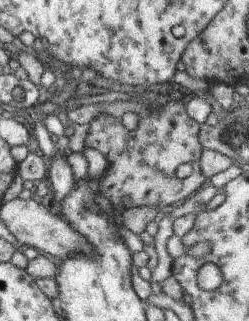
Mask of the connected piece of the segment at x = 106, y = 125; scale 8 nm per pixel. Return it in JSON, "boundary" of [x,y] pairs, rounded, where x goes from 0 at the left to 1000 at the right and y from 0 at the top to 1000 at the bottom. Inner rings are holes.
{"boundary":[[[695,312],[614,361],[582,368],[582,393],[566,374],[534,408],[502,405],[482,377],[430,355],[382,364],[353,389],[337,461],[382,461],[434,505],[414,551],[394,561],[394,598],[470,654],[554,642],[643,651],[747,623],[831,573],[799,523],[815,467],[799,449],[803,389],[759,368],[719,312]],[[727,511],[767,517],[767,539],[743,555],[703,545]]]}

